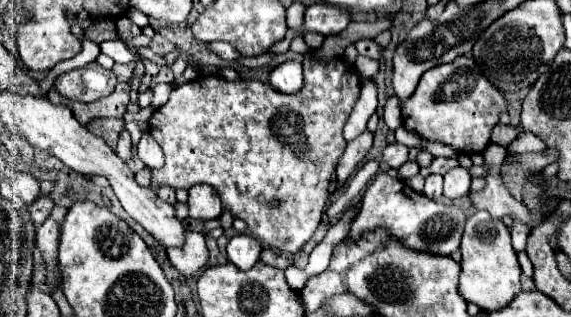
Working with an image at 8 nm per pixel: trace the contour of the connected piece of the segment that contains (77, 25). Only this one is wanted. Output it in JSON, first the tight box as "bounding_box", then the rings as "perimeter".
{"bounding_box":[41,16,99,90],"perimeter":[[[78,16],[77,22],[73,23],[70,26],[72,34],[81,42],[81,52],[73,58],[58,63],[53,69],[48,72],[47,76],[43,78],[43,82],[41,82],[41,86],[43,86],[45,90],[49,90],[49,88],[52,88],[54,79],[57,77],[57,75],[71,71],[76,68],[83,67],[95,61],[97,56],[99,55],[99,45],[90,41],[84,36],[84,30],[81,27],[81,22],[86,19],[87,17]]]}

